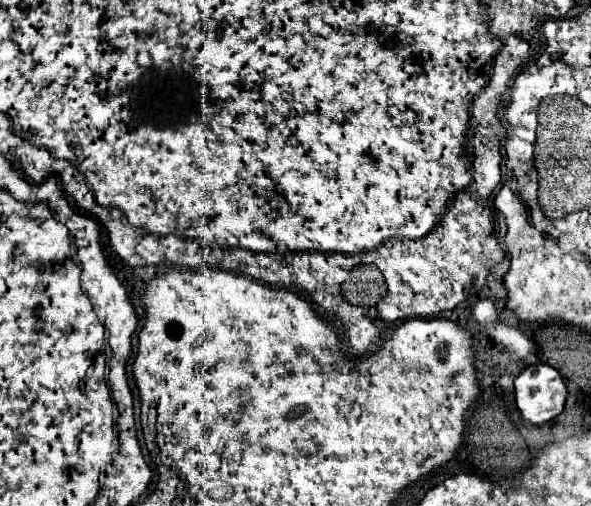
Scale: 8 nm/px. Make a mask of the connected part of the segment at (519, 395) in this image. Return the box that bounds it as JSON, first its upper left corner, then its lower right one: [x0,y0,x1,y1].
[515,365,565,425]

